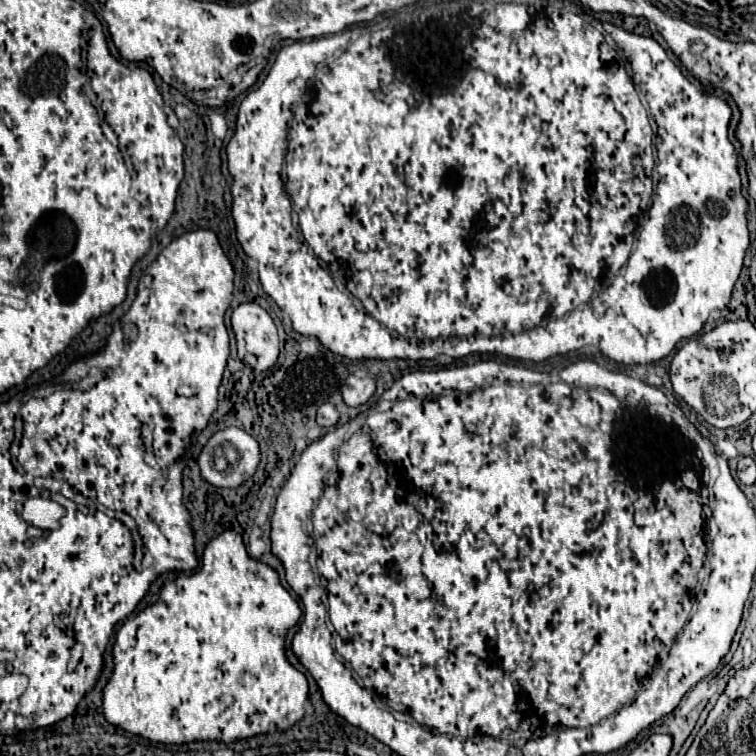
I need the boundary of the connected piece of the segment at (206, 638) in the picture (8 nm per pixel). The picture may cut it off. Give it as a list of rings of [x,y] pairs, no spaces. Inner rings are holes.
[[[223,531],[219,535],[215,535],[203,549],[201,555],[201,565],[199,571],[191,573],[191,575],[181,575],[173,581],[167,581],[161,591],[159,597],[153,605],[145,607],[143,611],[139,611],[133,619],[125,621],[117,635],[115,635],[115,643],[113,643],[113,673],[107,681],[107,685],[101,691],[103,697],[103,717],[115,725],[121,727],[133,735],[141,735],[143,739],[155,741],[155,743],[165,743],[165,745],[181,745],[181,743],[191,743],[191,741],[223,741],[223,743],[231,743],[231,741],[239,741],[239,739],[251,739],[255,735],[263,735],[267,733],[269,725],[275,725],[277,729],[291,729],[297,721],[303,719],[305,715],[305,703],[309,701],[309,685],[307,679],[301,671],[297,671],[285,655],[285,637],[289,633],[291,627],[295,627],[299,623],[301,617],[301,609],[299,603],[291,597],[291,593],[279,583],[277,571],[273,567],[269,567],[263,561],[253,559],[243,543],[243,537],[237,531]]]

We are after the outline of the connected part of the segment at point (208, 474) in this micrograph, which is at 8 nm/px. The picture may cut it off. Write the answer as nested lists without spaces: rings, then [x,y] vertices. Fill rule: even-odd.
[[[237,427],[217,431],[207,441],[207,445],[203,447],[203,451],[199,455],[201,475],[205,481],[209,481],[215,487],[239,487],[239,485],[243,485],[249,477],[253,477],[259,461],[261,461],[261,451],[259,451],[257,439],[251,437],[249,433],[245,433],[243,429],[237,429]]]

